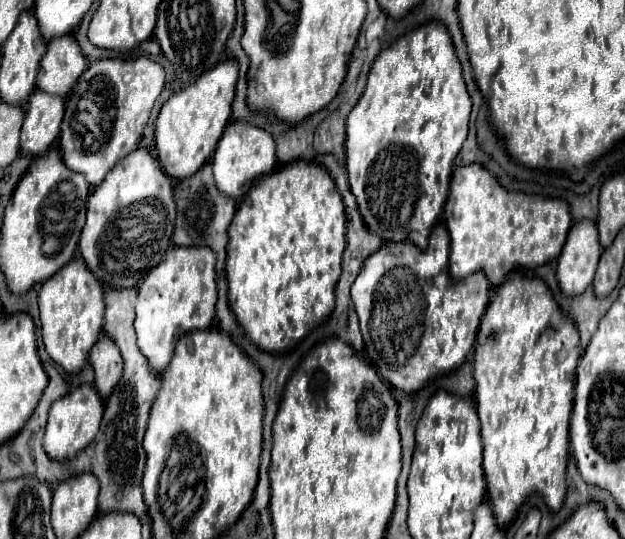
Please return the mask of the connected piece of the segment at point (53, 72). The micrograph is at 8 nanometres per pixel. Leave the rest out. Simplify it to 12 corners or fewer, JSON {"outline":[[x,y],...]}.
{"outline":[[75,37],[47,43],[37,87],[65,97],[87,59]]}

